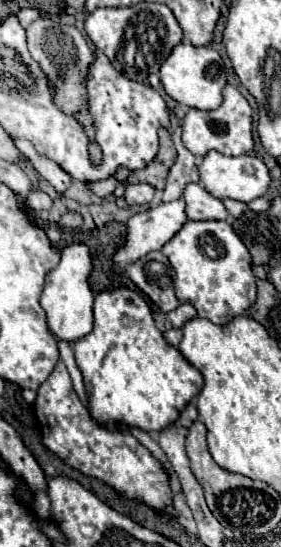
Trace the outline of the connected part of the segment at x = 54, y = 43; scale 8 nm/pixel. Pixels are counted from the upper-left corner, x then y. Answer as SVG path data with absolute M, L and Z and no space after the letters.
M39 17L27 27L27 43L33 59L43 67L51 87L55 87L55 103L59 103L59 107L69 115L75 115L83 127L87 127L87 135L93 135L91 117L85 111L85 77L93 59L93 51L83 39L83 33L73 25L65 25L49 17Z

